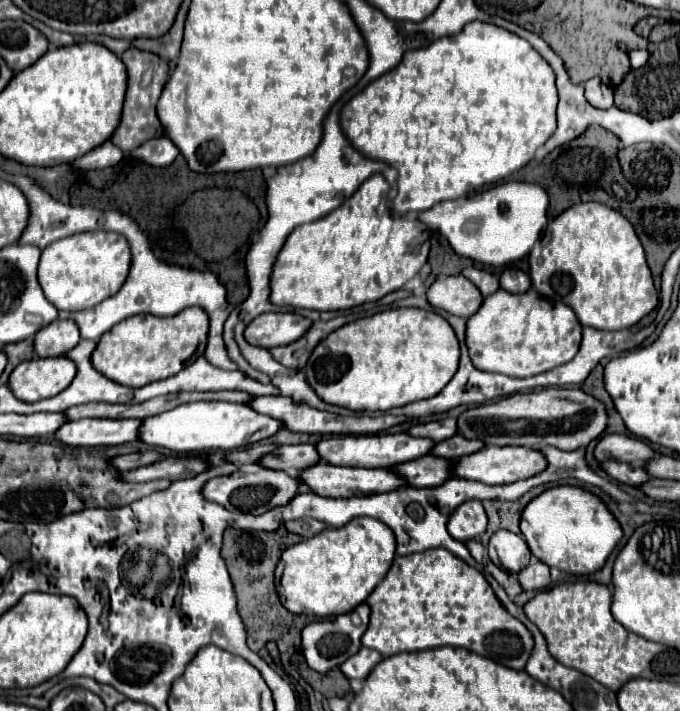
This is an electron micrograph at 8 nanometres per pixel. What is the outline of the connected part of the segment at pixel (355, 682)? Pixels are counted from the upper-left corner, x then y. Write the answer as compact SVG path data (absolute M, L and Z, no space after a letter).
M360 648L360 652L352 658L348 658L340 670L348 676L352 690L361 690L368 674L374 670L374 666L382 660L382 654L370 648Z

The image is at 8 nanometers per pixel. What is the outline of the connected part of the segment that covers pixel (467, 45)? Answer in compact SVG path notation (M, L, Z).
M470 22L456 36L446 36L446 38L436 40L428 48L406 52L404 60L392 72L386 72L384 76L380 76L380 80L374 80L372 84L368 84L360 94L356 94L342 108L340 122L342 122L344 134L348 136L348 140L352 142L352 146L358 152L362 152L364 156L368 156L372 160L384 160L392 168L398 170L398 196L394 198L394 214L402 216L402 214L412 212L412 210L424 212L426 208L432 208L434 204L438 204L442 200L460 198L472 190L478 190L486 184L496 184L496 182L504 180L506 176L518 172L522 166L526 166L534 158L534 152L542 144L546 144L546 140L554 134L554 130L556 130L556 104L558 104L556 74L550 68L550 64L524 38L520 38L520 36L500 28L500 26L488 24L488 22Z

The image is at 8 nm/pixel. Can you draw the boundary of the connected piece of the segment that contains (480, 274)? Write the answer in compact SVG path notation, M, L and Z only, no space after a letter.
M468 268L468 274L470 274L470 280L480 288L480 292L484 296L490 296L500 288L496 274L490 274L490 272L480 270L480 268Z

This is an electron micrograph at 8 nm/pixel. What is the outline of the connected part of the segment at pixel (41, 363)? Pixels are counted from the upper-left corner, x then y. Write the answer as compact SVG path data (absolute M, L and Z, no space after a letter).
M68 356L32 358L10 374L12 394L24 402L52 398L66 390L76 376L76 364Z

